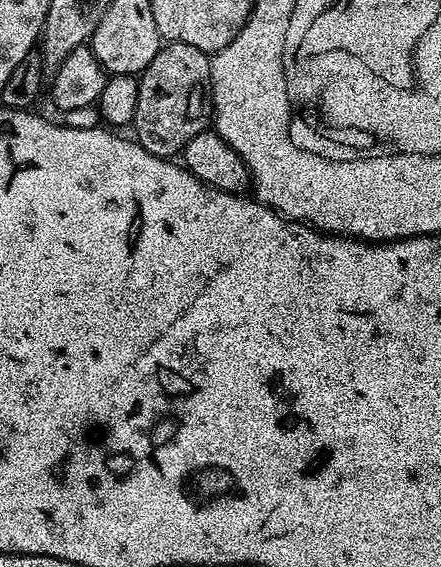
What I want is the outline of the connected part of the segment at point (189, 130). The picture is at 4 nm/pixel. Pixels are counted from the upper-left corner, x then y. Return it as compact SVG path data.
M168 42L161 47L158 54L154 54L154 62L150 62L150 66L146 66L144 71L138 76L138 106L136 113L132 119L130 128L134 130L134 139L137 144L141 144L146 150L150 150L150 154L155 156L163 156L165 158L175 157L177 154L183 153L186 142L190 142L190 138L194 138L194 134L205 131L210 124L210 81L212 78L212 62L209 53L198 50L189 44L179 42Z

